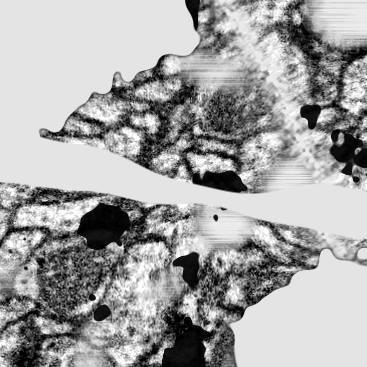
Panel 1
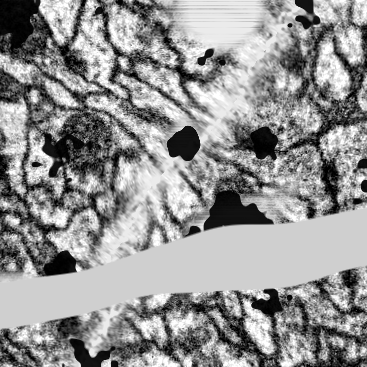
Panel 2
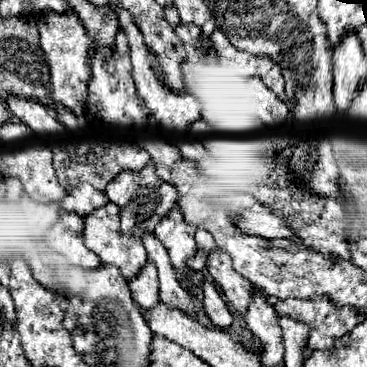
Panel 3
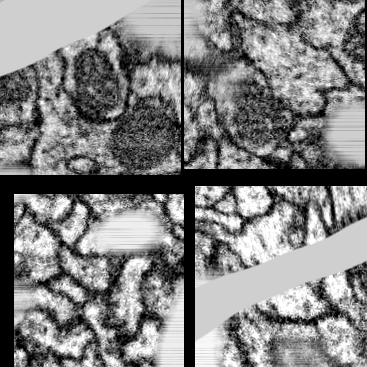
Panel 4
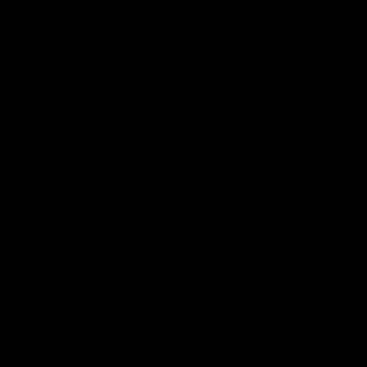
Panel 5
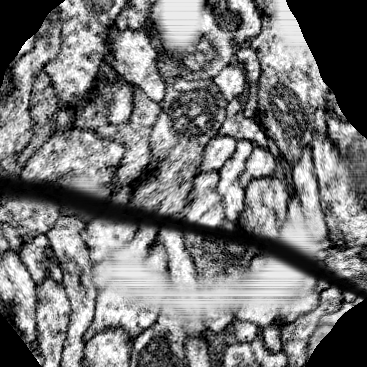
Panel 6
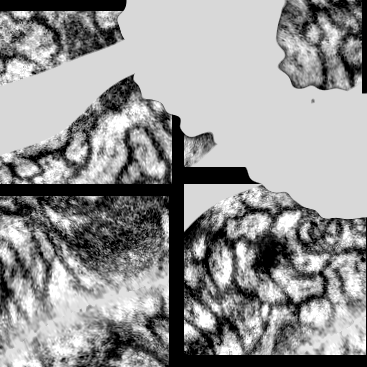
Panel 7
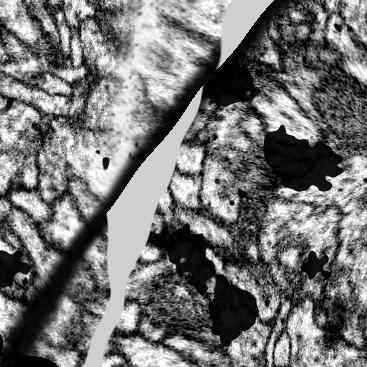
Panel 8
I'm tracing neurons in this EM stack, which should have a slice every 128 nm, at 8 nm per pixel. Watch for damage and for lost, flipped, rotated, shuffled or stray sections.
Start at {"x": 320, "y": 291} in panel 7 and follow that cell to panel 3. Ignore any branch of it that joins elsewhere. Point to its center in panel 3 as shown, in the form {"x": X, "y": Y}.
{"x": 104, "y": 238}

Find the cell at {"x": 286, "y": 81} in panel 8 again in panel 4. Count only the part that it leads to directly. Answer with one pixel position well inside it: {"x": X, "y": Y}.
{"x": 145, "y": 142}

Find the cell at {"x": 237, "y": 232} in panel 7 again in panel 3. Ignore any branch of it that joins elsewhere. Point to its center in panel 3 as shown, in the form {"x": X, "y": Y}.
{"x": 82, "y": 200}

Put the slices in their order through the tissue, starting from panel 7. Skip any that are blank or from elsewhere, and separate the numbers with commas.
7, 3, 2, 6, 8, 4, 1

